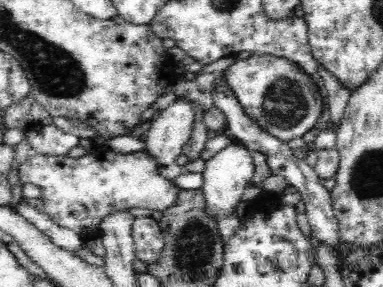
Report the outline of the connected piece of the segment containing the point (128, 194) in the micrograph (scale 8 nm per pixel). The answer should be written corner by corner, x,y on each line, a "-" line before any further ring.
112,150
106,152
90,152
80,158
69,158
68,156
43,156
32,154
20,166
18,177
22,184
30,183
38,186
43,193
40,198
44,200
44,205
40,206
58,225
73,230
79,234
88,233
88,236
99,236
99,224
112,211
131,208
148,208
148,210
158,210
162,212
166,208
174,205
177,194
181,189
170,180
161,176
156,163
150,159
150,155
145,150
132,154
117,154

